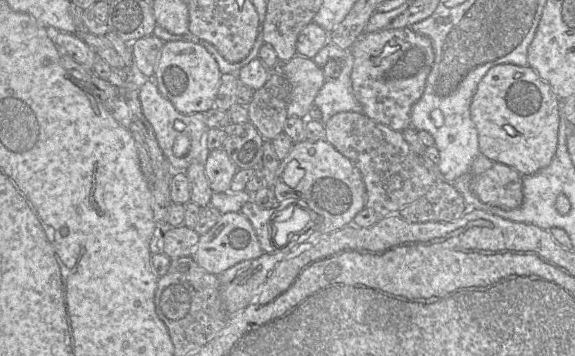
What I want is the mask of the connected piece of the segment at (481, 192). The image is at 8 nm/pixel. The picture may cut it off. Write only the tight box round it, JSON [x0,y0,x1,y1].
[470,163,523,209]

